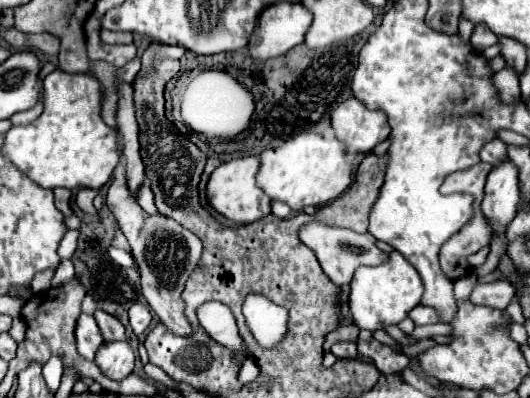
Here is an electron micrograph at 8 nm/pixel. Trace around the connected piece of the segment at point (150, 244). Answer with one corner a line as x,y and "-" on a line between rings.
124,159
118,163
114,169
114,179
108,189
106,205
118,219
120,231
126,235
130,247
132,247
132,257
140,267
140,281
142,281
142,295
146,297
148,305
154,309
154,313
160,317
160,321
168,327
168,331
188,337
192,335
192,325
184,315
184,301
180,297
184,283
192,269
196,267
200,253
202,253
202,241
192,235
188,229
178,225
176,221
156,215
150,217
130,195
126,187
126,175
124,175

